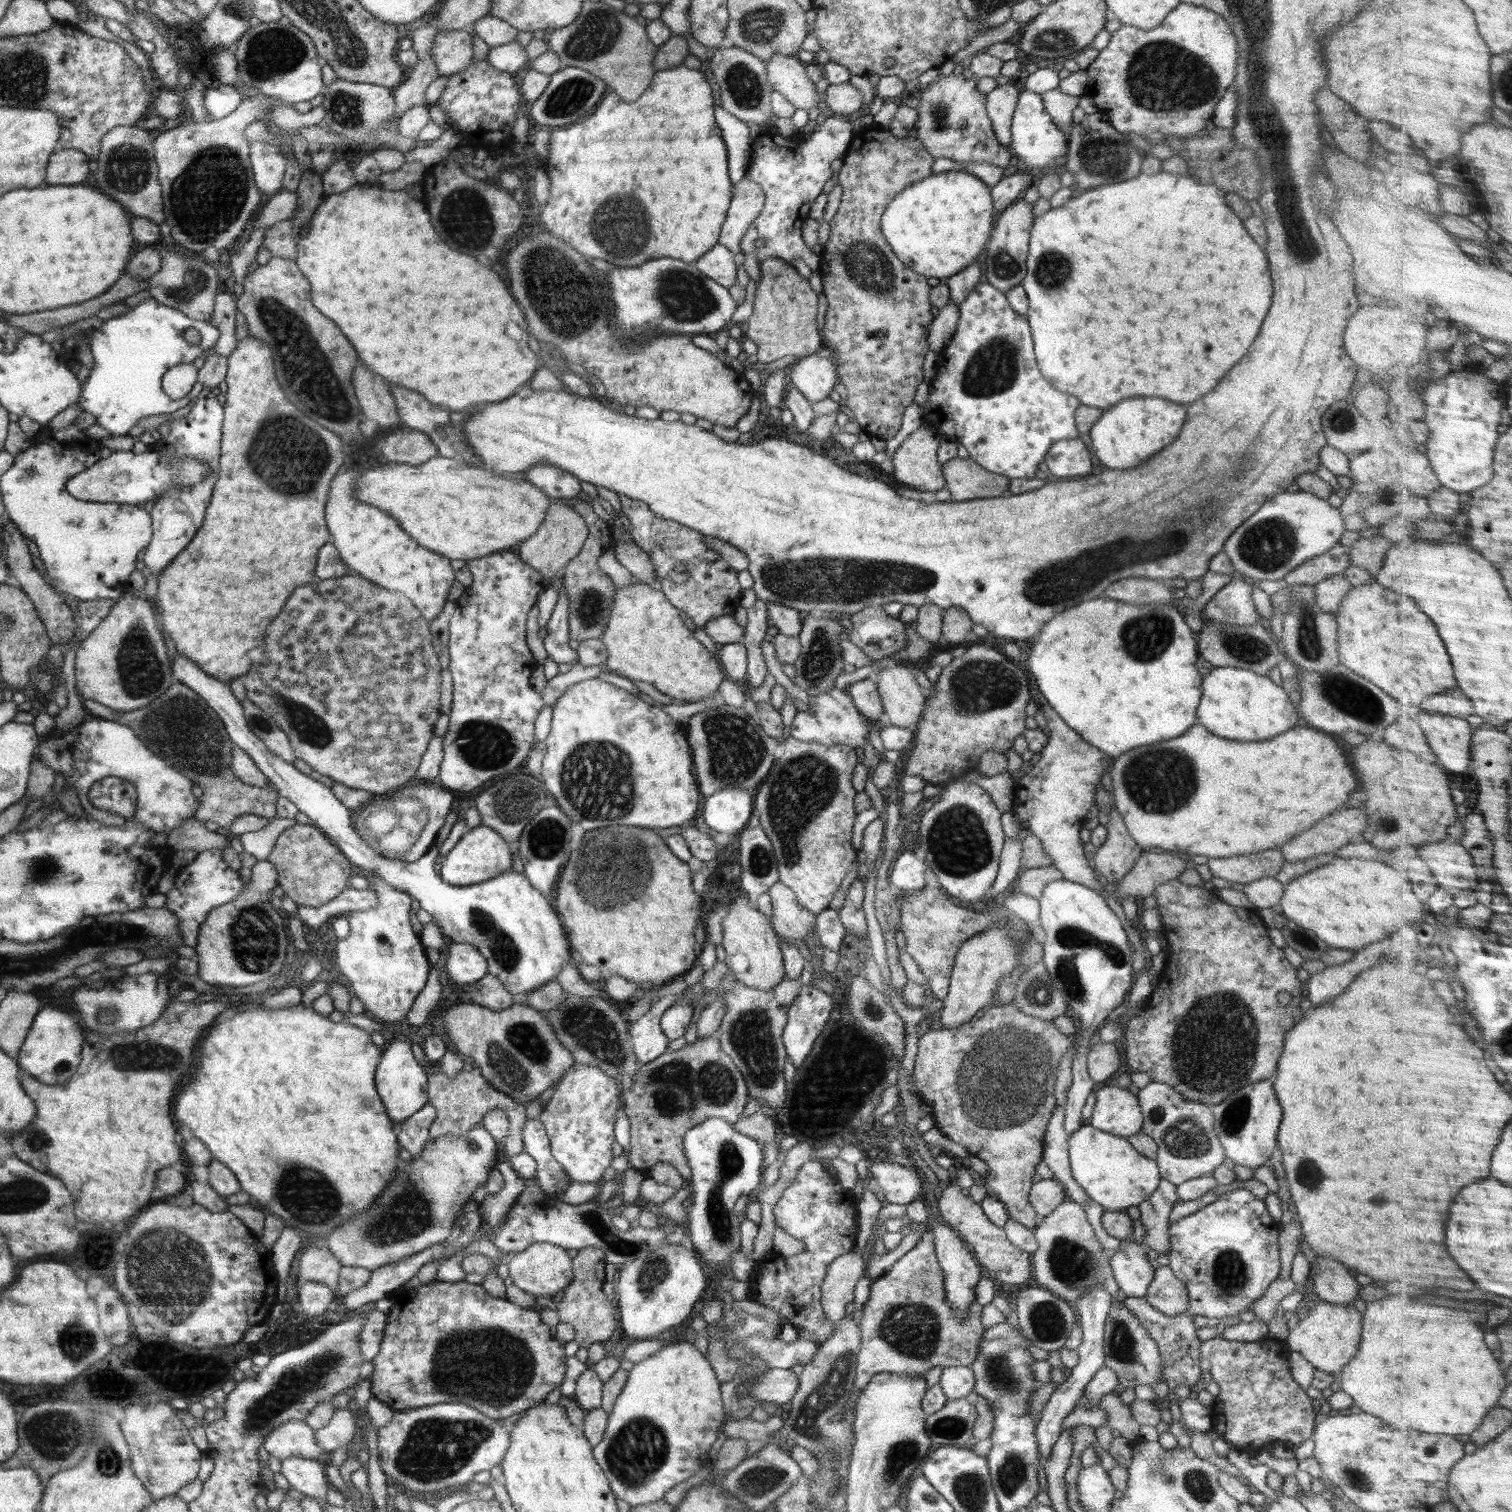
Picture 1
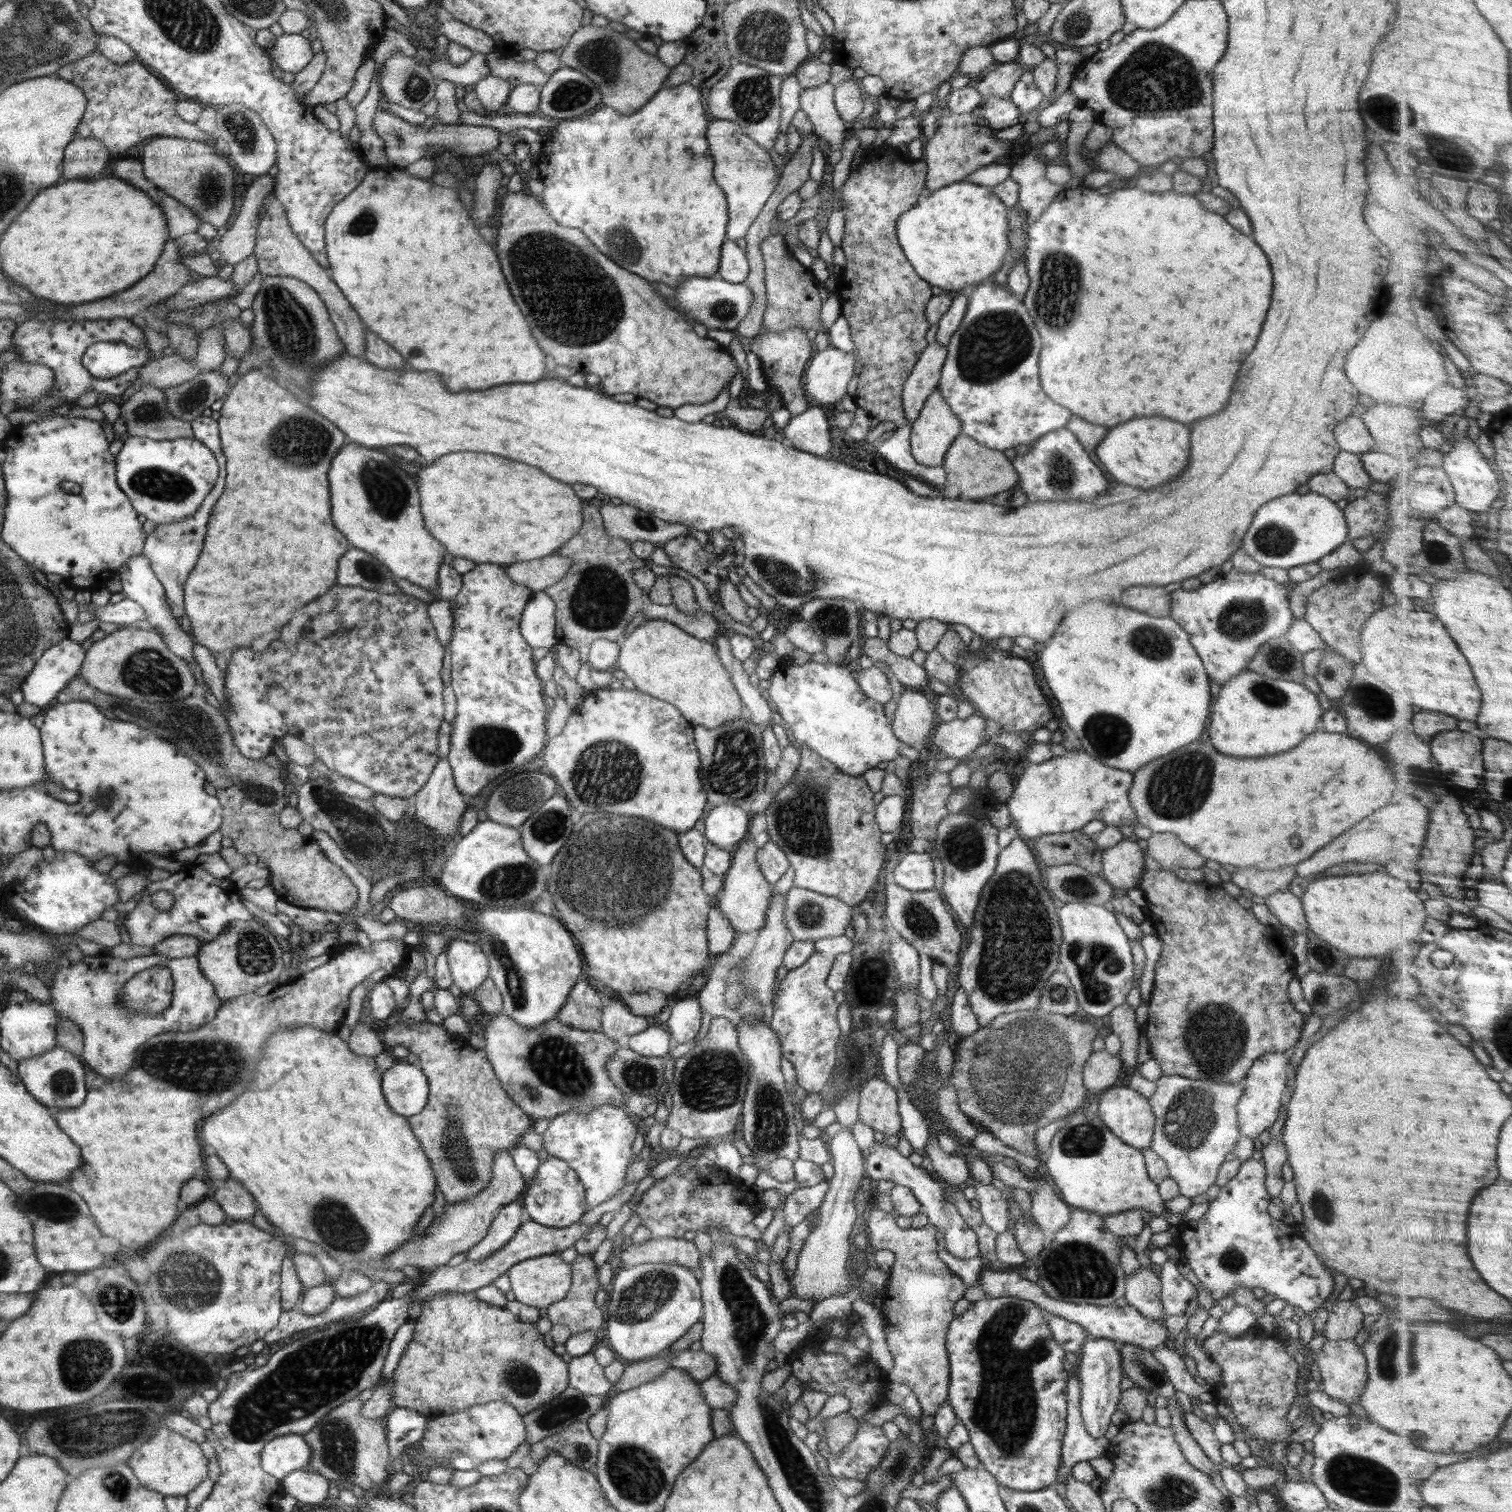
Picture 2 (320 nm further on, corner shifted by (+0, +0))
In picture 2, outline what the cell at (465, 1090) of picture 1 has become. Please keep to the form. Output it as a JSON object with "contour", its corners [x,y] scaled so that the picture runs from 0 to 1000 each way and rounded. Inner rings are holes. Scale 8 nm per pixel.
{"contour":[[[263,675],[260,679],[255,679],[254,689],[259,692],[266,690],[271,696],[276,698],[276,705],[282,712],[283,729],[277,737],[269,740],[284,767],[289,786],[292,787],[296,796],[313,792],[324,783],[327,763],[330,761],[338,761],[343,758],[343,753],[352,746],[353,741],[331,719],[331,716],[321,700],[321,696],[319,694],[312,696],[308,687],[300,685],[294,678],[289,678],[285,675],[268,678]]]}

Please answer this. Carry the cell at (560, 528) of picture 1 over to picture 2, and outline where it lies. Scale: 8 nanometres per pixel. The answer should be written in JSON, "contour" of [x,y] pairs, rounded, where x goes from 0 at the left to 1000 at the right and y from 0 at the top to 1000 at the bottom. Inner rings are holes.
{"contour":[[[367,366],[360,369],[335,374],[335,379],[340,386],[348,388],[354,392],[369,386],[378,374],[378,369]]]}

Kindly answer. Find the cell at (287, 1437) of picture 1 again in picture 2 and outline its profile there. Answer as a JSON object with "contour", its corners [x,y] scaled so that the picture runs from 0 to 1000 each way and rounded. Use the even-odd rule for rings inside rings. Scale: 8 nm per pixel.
{"contour":[[[190,948],[176,954],[173,963],[173,972],[186,980],[191,974],[204,970],[206,958],[200,949]]]}

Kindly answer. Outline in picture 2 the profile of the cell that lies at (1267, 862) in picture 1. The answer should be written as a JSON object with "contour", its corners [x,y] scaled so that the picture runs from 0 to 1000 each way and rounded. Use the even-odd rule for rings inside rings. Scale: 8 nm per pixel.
{"contour":[[[847,573],[843,575],[832,575],[831,574],[819,574],[815,578],[814,583],[821,588],[826,589],[831,593],[837,594],[847,589],[851,589],[858,579],[856,573]]]}

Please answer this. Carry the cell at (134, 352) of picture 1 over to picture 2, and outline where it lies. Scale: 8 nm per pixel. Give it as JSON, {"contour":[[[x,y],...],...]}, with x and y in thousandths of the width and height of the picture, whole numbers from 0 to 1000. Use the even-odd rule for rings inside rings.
{"contour":[[[97,226],[95,229],[85,229],[83,226],[61,227],[55,234],[54,241],[63,250],[73,251],[87,243],[97,242],[99,235]]]}

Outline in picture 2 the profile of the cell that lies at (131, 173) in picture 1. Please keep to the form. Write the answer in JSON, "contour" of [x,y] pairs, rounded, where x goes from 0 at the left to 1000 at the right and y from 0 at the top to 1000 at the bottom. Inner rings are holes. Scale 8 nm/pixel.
{"contour":[[[108,130],[107,138],[108,138],[110,147],[111,147],[110,152],[111,152],[112,157],[116,159],[122,155],[130,154],[133,146],[124,136],[114,130]]]}

